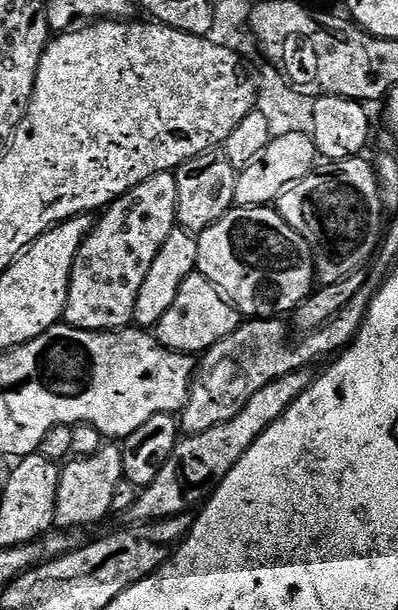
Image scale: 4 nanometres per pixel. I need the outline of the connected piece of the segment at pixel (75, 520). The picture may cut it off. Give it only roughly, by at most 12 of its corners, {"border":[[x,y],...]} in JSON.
{"border":[[103,445],[60,470],[55,524],[90,527],[112,512],[122,449]]}

